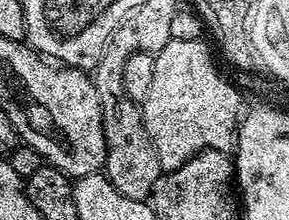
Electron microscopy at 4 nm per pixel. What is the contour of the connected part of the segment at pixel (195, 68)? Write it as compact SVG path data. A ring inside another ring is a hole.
M206 40L173 41L155 53L153 88L141 102L143 122L166 171L181 167L203 149L231 151L237 145L241 120L239 93L219 74Z

